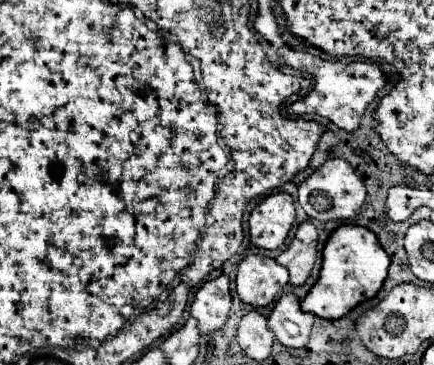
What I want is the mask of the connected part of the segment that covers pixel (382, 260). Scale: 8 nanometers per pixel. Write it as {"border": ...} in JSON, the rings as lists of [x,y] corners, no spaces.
{"border":[[[354,224],[338,226],[328,238],[322,254],[324,254],[324,262],[322,262],[320,278],[312,286],[308,296],[302,300],[302,310],[312,312],[324,320],[338,320],[362,300],[374,298],[390,266],[390,258],[380,246],[378,236],[368,228]]]}

